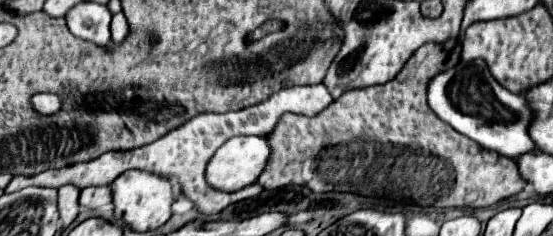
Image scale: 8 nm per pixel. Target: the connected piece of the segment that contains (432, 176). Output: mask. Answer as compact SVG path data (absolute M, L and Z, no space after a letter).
M424 44L420 46L406 62L406 66L402 66L400 74L396 74L396 78L392 78L390 82L384 82L382 86L368 86L368 88L362 88L362 90L348 90L346 94L342 94L338 100L332 102L332 106L328 106L326 110L318 112L316 116L300 116L300 114L292 114L292 112L286 112L276 128L270 132L270 136L266 136L266 142L270 142L270 162L266 164L266 170L258 176L258 184L264 186L264 188L282 188L282 186L288 186L288 184L300 184L300 186L308 186L312 192L358 192L362 196L378 196L378 198L392 198L392 200L410 200L418 206L436 206L436 208L458 208L458 206L466 206L466 208L484 208L484 206L490 206L490 204L496 204L504 198L510 198L514 194L518 194L526 182L518 176L518 166L514 166L516 162L512 158L506 158L506 156L500 156L500 154L494 154L494 152L486 152L482 146L478 146L474 140L458 134L454 128L450 128L446 122L442 122L438 116L434 116L434 112L428 108L426 104L426 84L428 80L442 72L448 64L448 58L450 54L446 52L446 46L444 44Z

